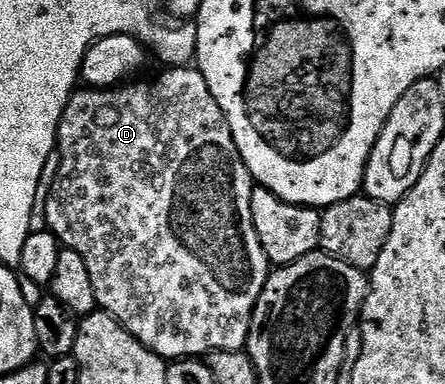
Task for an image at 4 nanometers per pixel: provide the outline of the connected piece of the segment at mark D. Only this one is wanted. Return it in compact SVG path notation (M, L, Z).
M166 68L161 72L163 74L155 82L134 80L108 90L82 88L71 94L58 125L56 151L60 154L60 168L47 196L48 229L58 237L65 249L80 252L84 265L88 267L88 276L92 276L92 289L96 291L99 307L111 314L137 342L144 344L153 354L167 360L181 360L209 356L213 350L240 350L248 340L256 300L260 300L260 292L272 273L252 224L252 192L256 183L236 148L230 125L226 123L224 112L220 104L216 104L201 70Z

